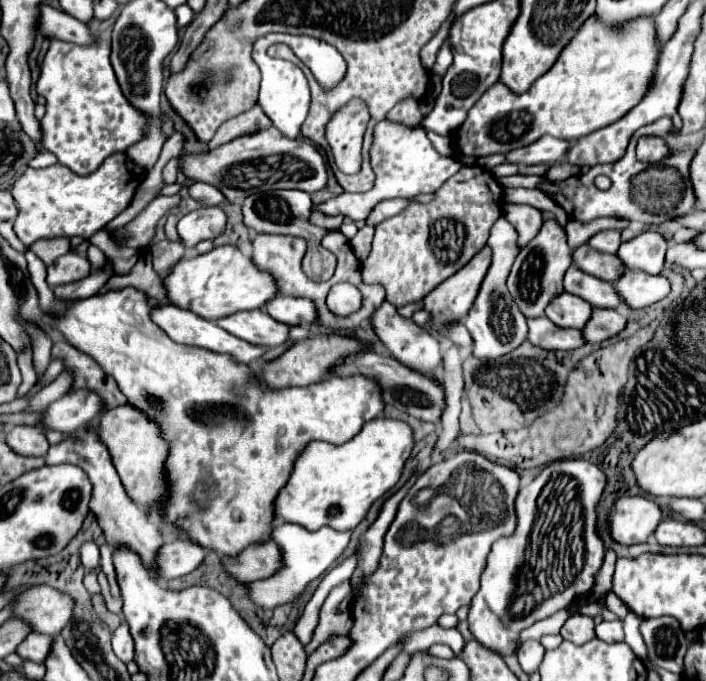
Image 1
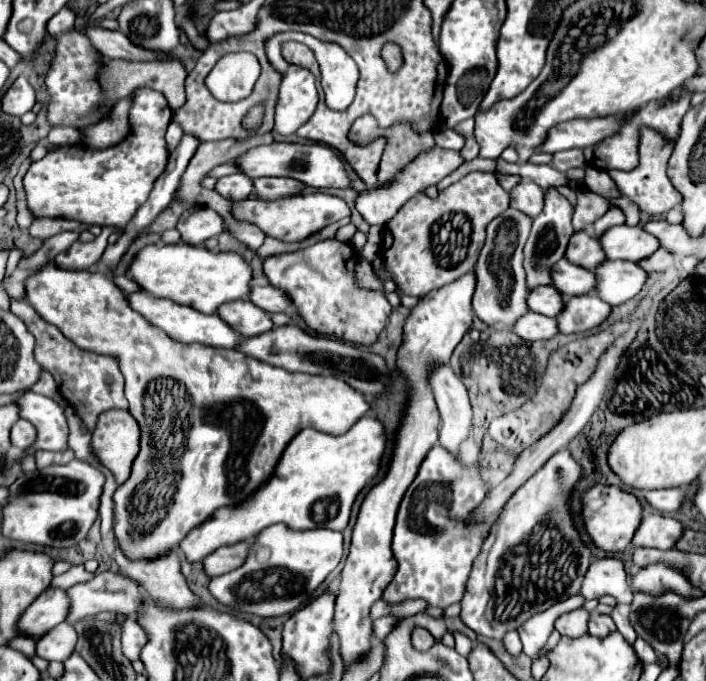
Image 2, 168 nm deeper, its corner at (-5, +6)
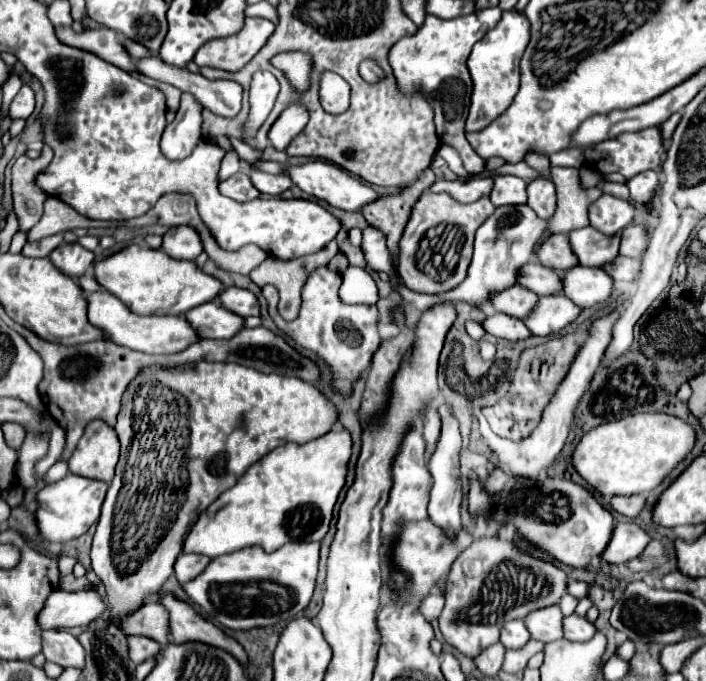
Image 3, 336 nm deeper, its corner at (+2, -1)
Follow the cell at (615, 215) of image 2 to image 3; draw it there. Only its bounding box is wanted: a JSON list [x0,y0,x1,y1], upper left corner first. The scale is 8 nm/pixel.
[590,194,636,234]

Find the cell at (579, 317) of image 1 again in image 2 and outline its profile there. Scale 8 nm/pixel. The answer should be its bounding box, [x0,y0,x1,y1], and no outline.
[527,285,565,317]

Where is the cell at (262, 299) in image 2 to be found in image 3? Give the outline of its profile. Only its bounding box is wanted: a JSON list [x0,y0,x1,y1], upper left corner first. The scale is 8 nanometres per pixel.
[218,288,260,318]

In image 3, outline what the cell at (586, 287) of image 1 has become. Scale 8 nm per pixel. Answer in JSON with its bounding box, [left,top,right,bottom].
[516,262,560,296]

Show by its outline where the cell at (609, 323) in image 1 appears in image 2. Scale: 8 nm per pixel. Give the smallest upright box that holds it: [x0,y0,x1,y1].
[557,293,611,333]

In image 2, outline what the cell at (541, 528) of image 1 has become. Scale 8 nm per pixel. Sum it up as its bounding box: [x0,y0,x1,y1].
[461,451,591,639]

